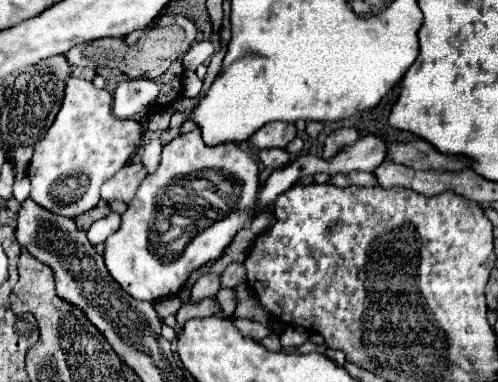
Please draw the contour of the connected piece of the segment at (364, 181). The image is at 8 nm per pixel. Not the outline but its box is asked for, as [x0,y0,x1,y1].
[332,173,378,187]

